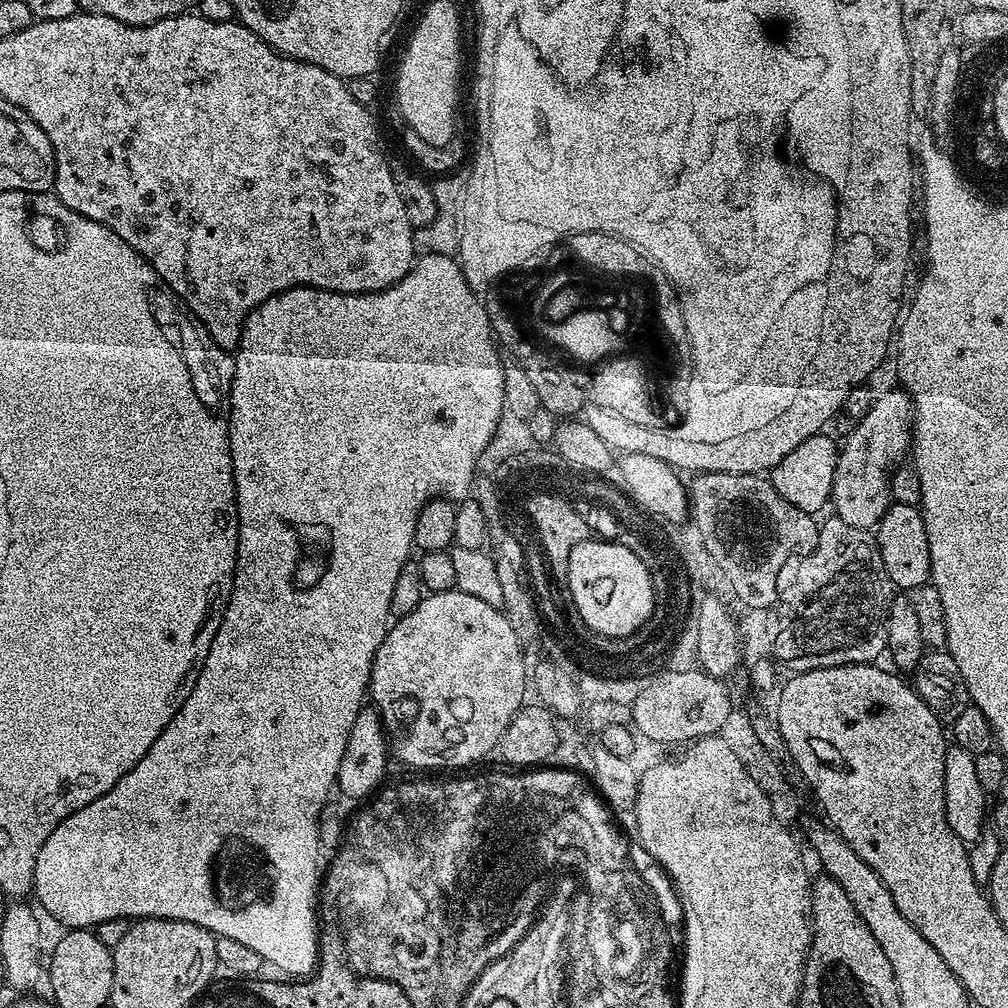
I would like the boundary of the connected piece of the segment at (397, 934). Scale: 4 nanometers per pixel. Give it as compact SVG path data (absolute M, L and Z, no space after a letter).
M548 766L543 770L504 770L508 772L484 772L481 776L464 776L461 780L408 780L405 784L396 784L393 788L381 787L374 798L363 805L364 809L357 811L351 817L346 828L346 839L335 851L335 855L327 861L328 873L322 876L322 904L332 908L332 920L345 926L346 953L352 969L360 976L374 976L378 980L389 980L397 984L410 998L410 1006L424 1006L426 990L430 990L430 976L434 980L444 978L444 986L448 990L468 993L466 986L466 946L472 942L484 942L488 930L496 930L504 926L508 920L526 912L530 908L530 892L539 892L542 886L532 886L530 882L544 882L544 872L548 852L558 846L554 838L566 836L566 826L574 826L574 816L562 816L558 822L548 822L548 788L550 792L558 792L552 798L560 798L568 794L568 778L575 778L577 773L572 770L561 770L559 767Z

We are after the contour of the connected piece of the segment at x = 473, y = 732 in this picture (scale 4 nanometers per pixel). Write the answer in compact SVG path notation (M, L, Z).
M459 590L433 592L425 595L423 602L414 610L410 610L410 614L399 617L389 627L386 638L382 646L378 646L378 654L374 658L370 700L380 714L380 721L383 722L388 737L388 746L395 759L397 756L402 763L409 764L412 768L460 768L497 751L500 739L506 734L510 722L515 718L516 713L525 707L524 687L528 683L530 683L530 677L528 665L524 663L523 647L518 642L518 634L514 634L514 626L510 626L510 622L499 607L482 602L481 598Z

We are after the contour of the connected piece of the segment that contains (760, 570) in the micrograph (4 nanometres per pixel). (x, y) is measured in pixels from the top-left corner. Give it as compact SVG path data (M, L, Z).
M740 472L740 480L732 480L732 488L746 504L740 512L744 512L744 522L748 516L748 524L740 536L730 536L730 544L722 550L712 551L716 560L724 564L724 575L730 578L733 597L740 599L748 608L771 609L780 599L782 583L780 574L788 559L798 550L805 557L811 555L818 546L818 520L813 513L798 510L798 506L790 506L778 490L774 490L771 479L750 484L750 472Z

